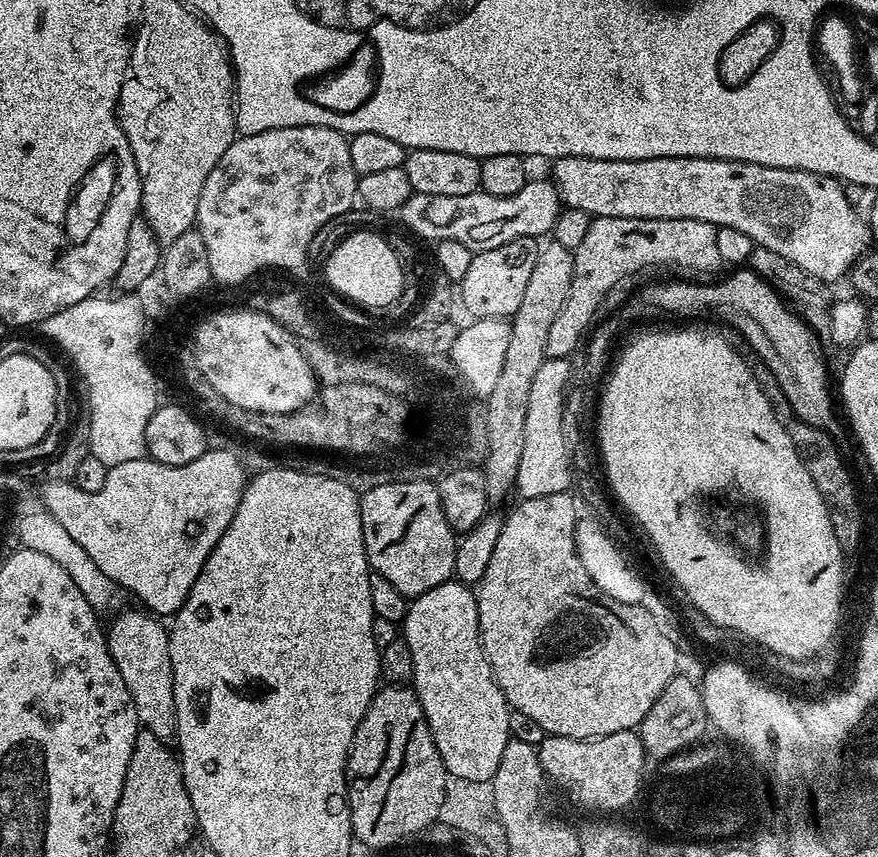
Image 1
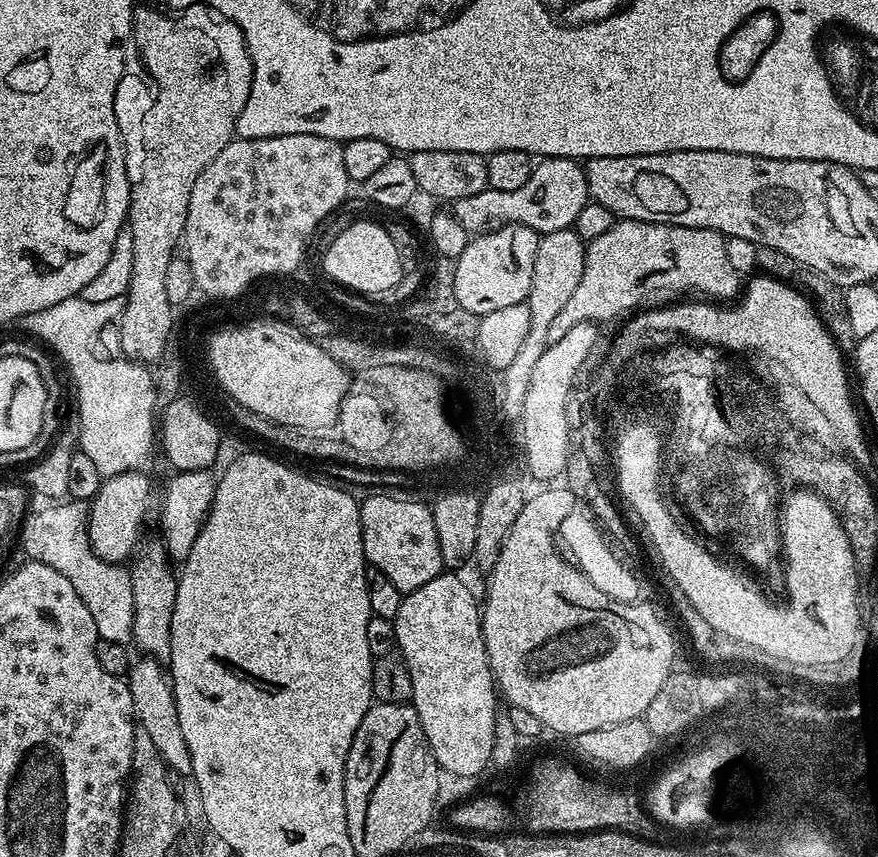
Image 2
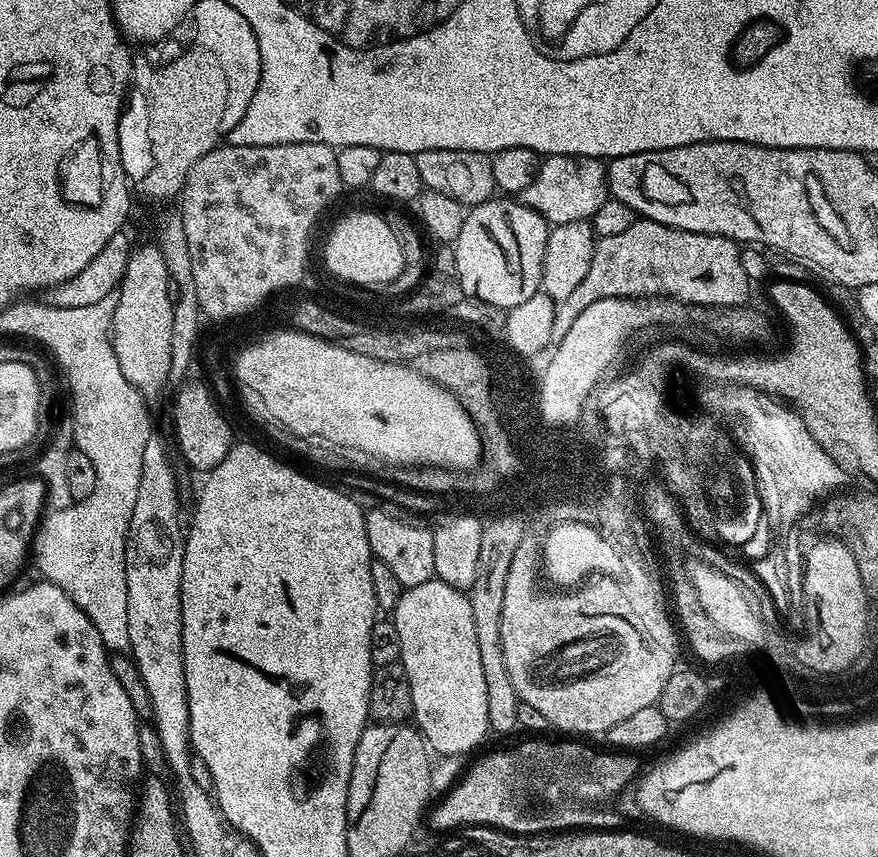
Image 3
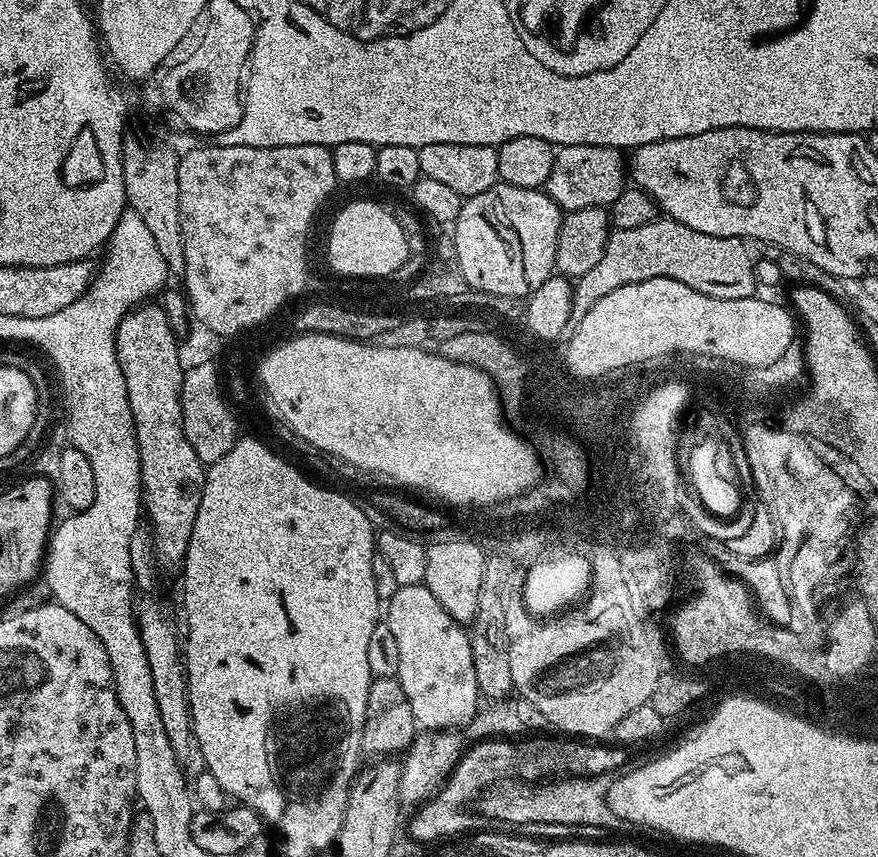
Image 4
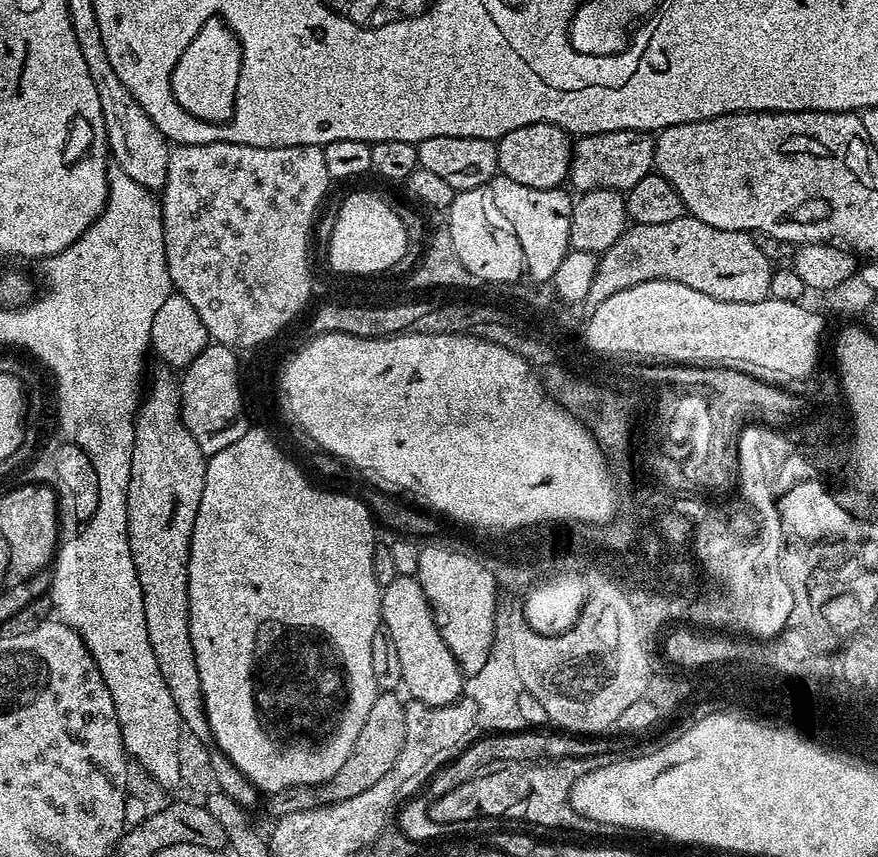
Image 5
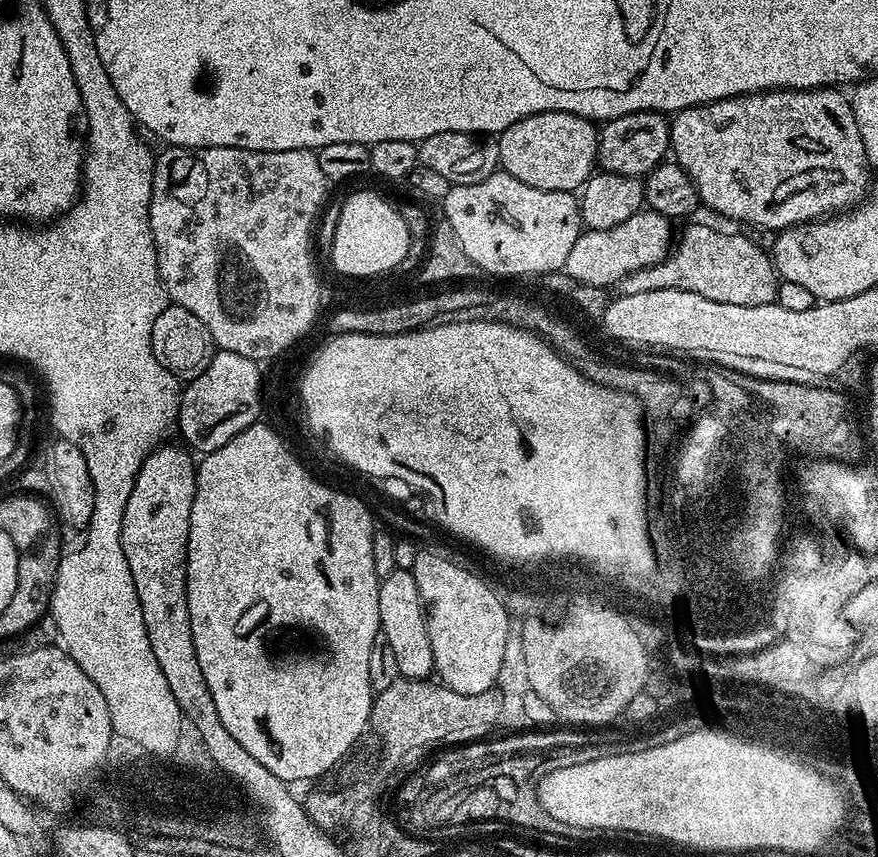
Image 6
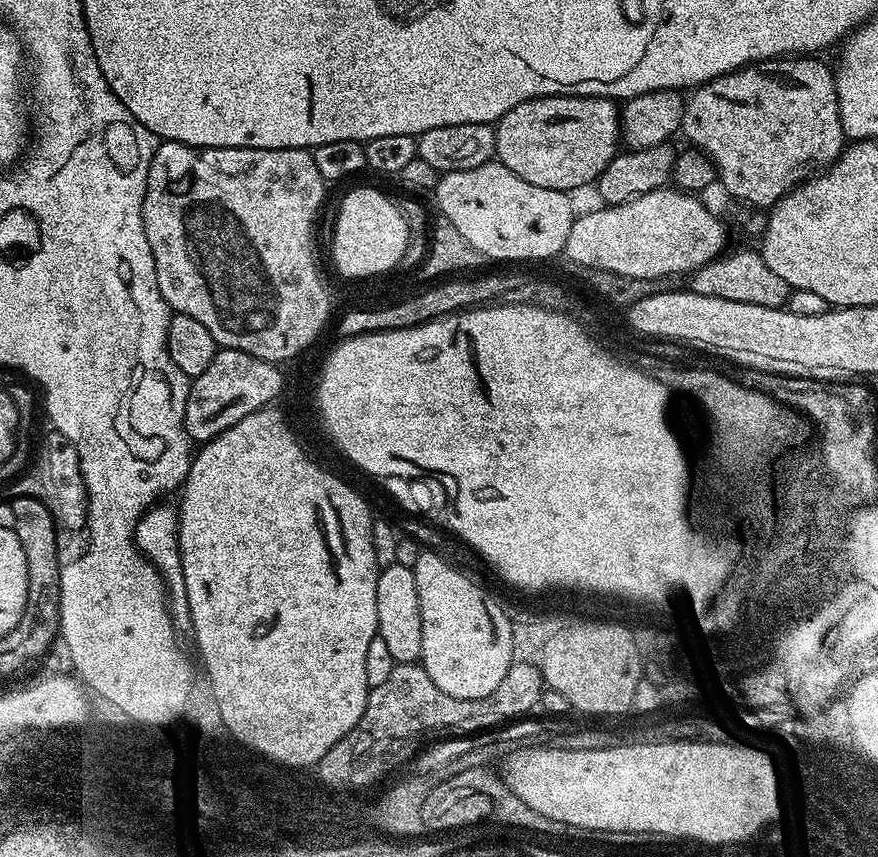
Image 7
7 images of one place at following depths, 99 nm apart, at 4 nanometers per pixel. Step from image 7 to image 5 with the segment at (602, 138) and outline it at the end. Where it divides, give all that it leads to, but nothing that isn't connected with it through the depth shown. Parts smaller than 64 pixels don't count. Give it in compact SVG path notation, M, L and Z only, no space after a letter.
M553 124L518 126L518 130L510 130L510 134L503 136L496 144L499 175L538 190L561 187L568 179L572 146L569 133Z

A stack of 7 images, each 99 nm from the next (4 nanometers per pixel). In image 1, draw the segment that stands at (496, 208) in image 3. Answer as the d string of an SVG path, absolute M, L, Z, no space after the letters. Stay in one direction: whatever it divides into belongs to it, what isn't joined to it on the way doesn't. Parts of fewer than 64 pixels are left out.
M533 237L514 238L514 242L506 242L494 250L477 252L470 262L470 270L466 270L466 278L458 282L458 296L473 313L473 317L485 320L486 318L498 318L499 320L510 318L518 310L522 298L526 294L526 285L530 283L530 274L534 271L534 262L538 262L538 254L541 245Z

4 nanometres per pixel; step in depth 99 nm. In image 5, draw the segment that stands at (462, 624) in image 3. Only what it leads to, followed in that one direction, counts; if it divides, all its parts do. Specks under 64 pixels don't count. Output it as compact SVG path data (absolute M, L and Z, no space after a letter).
M397 575L394 582L383 585L380 618L383 631L394 642L394 650L398 650L403 691L408 691L411 699L421 700L430 707L444 707L459 700L465 691L465 673L461 672L454 654L450 654L432 617L432 607L415 576Z

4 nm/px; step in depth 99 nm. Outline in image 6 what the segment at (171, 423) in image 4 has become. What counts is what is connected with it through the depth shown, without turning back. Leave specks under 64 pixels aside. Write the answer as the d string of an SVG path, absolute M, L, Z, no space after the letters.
M161 443L145 456L142 466L136 475L134 490L126 498L126 510L122 514L122 554L130 566L134 578L136 596L140 599L140 613L146 626L146 634L159 669L166 675L167 685L174 700L178 702L181 713L192 717L204 710L204 706L215 708L214 698L210 695L209 686L202 675L198 663L197 651L194 649L194 634L190 630L190 606L186 598L186 562L188 561L188 535L190 534L190 506L194 506L196 493L197 465L192 464L193 453L185 450L179 443Z

